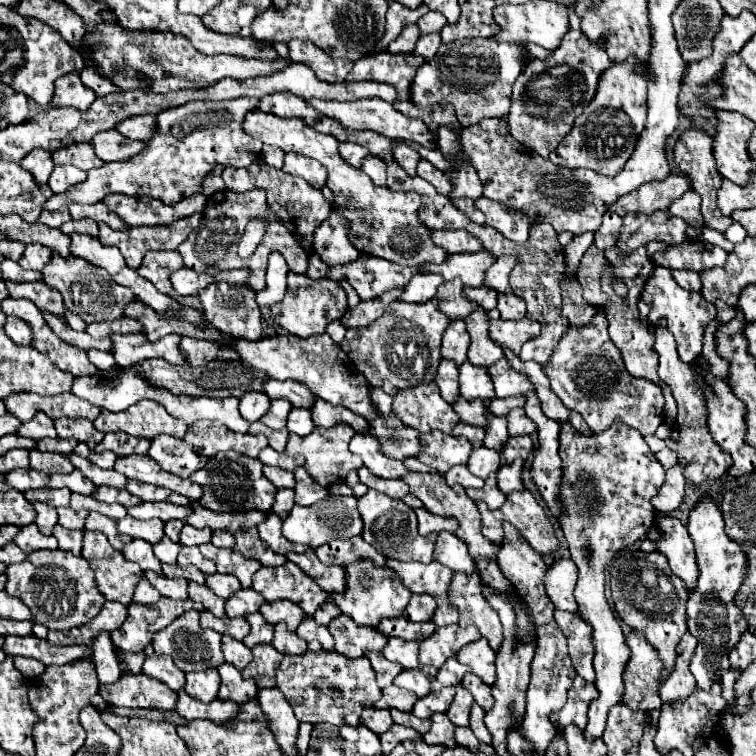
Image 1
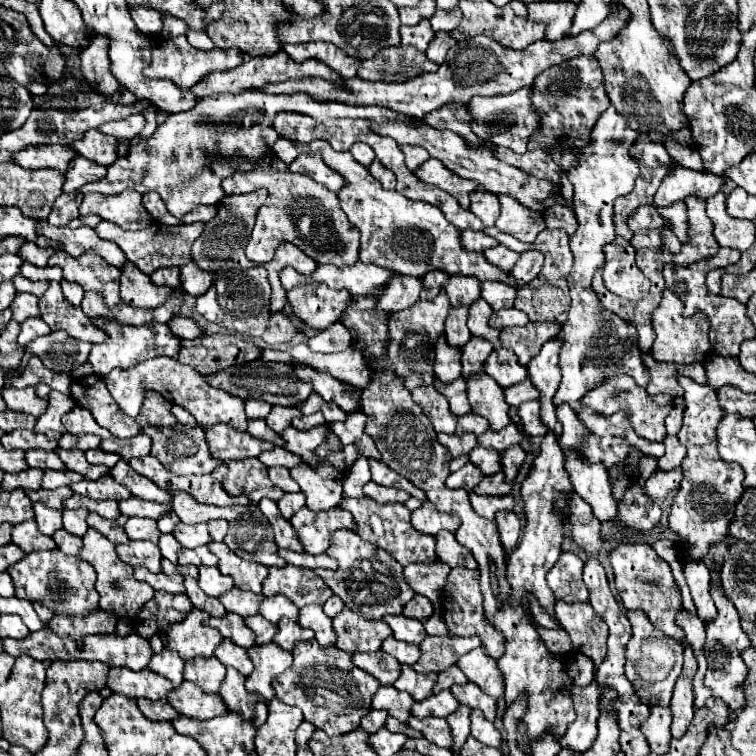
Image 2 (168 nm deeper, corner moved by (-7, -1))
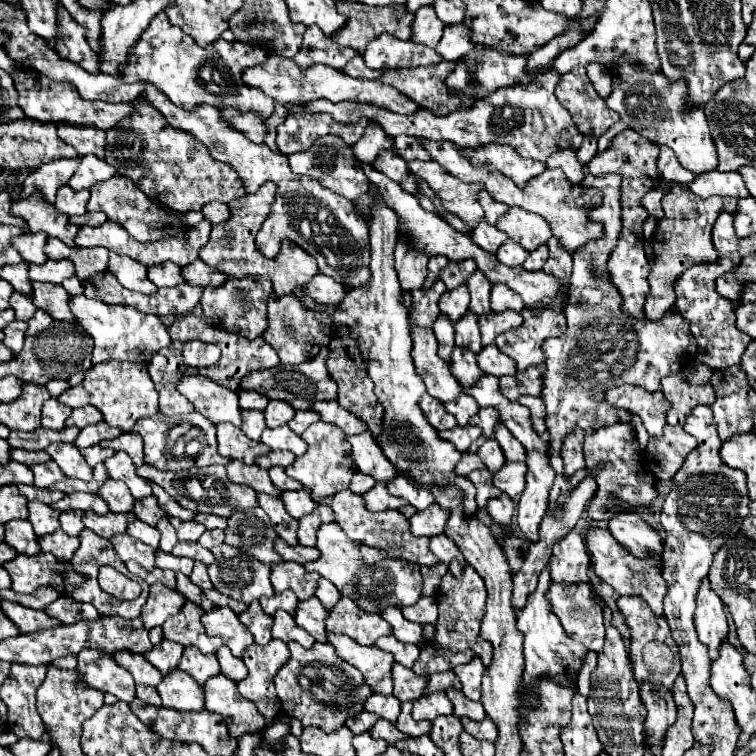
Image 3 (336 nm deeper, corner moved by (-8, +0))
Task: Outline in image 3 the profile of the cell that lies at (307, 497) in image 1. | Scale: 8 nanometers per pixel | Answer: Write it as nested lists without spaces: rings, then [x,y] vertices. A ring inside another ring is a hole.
[[[318,421],[312,427],[308,427],[306,433],[302,433],[302,437],[308,443],[308,451],[286,469],[286,475],[300,481],[306,489],[310,489],[310,497],[316,503],[326,497],[334,497],[342,489],[348,489],[356,465],[352,465],[352,457],[350,457],[352,453],[348,449],[348,443],[344,441],[342,429],[338,429],[332,423]]]

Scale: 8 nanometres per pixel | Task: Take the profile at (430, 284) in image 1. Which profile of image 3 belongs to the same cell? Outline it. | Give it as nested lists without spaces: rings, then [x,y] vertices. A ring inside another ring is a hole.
[[[430,257],[428,261],[428,277],[426,277],[426,283],[424,283],[424,289],[432,287],[434,281],[440,277],[440,271],[448,265],[448,259],[446,257]]]

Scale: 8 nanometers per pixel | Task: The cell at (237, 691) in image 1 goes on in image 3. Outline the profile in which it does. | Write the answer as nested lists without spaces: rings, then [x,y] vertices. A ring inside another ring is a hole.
[[[214,675],[204,685],[206,709],[220,713],[232,737],[244,733],[262,733],[266,727],[264,717],[260,717],[252,701],[240,697],[236,681],[230,681],[226,675]]]

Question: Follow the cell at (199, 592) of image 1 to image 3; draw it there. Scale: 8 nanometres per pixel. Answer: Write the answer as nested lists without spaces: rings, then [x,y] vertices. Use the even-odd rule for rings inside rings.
[[[178,573],[178,575],[176,575],[176,579],[178,579],[176,591],[178,591],[178,593],[182,593],[188,601],[196,603],[196,605],[198,605],[198,607],[202,607],[204,611],[212,611],[212,609],[214,609],[214,605],[206,599],[206,595],[202,593],[202,589],[200,589],[200,587],[196,587],[196,585],[188,579],[188,575]]]

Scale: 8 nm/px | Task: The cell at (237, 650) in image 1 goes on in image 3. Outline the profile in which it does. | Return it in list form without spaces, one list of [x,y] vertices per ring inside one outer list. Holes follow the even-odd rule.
[[[222,645],[218,651],[216,651],[216,657],[218,657],[218,663],[222,667],[222,675],[234,679],[234,681],[242,681],[246,677],[246,665],[240,657],[234,657],[232,651]]]

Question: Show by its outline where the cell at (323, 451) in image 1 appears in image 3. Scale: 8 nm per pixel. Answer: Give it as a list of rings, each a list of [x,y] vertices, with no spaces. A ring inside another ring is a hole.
[[[282,425],[282,427],[276,427],[276,429],[264,429],[260,441],[266,443],[272,451],[288,449],[296,457],[304,455],[306,449],[308,449],[308,443],[304,443],[304,439],[300,435],[296,435],[288,425]]]

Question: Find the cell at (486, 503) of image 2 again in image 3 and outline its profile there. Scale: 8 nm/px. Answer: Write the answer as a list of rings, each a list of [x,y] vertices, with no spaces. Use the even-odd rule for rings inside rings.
[[[482,469],[480,473],[470,473],[468,479],[476,487],[476,503],[478,503],[480,509],[486,509],[488,501],[492,497],[498,497],[500,495],[500,491],[492,485],[492,473],[488,473],[488,469]]]

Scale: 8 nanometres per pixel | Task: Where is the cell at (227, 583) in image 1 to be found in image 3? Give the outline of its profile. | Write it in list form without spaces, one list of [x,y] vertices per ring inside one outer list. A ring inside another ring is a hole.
[[[194,563],[194,571],[190,575],[190,579],[200,587],[200,589],[212,589],[212,581],[210,581],[210,575],[208,575],[208,567],[204,563]]]

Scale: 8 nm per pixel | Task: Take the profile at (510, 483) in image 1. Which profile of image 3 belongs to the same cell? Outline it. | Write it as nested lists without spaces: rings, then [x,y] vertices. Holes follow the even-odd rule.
[[[500,423],[500,429],[496,429],[494,439],[500,443],[506,461],[524,461],[524,447],[520,445],[520,441],[512,437],[512,433],[508,433],[508,429],[504,429],[502,423]]]

